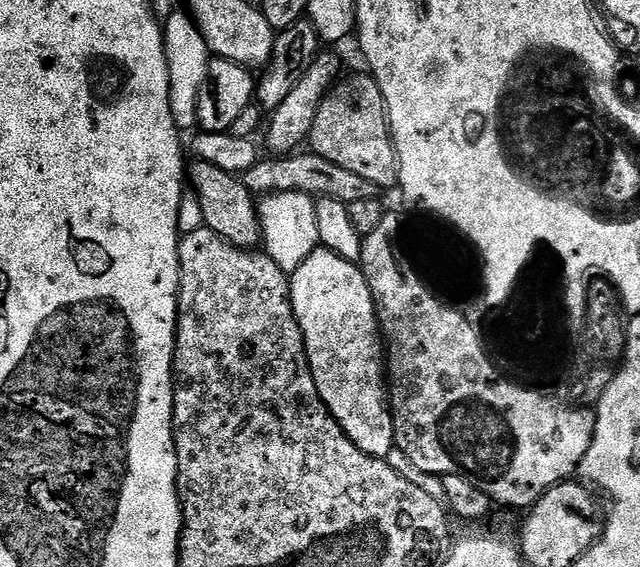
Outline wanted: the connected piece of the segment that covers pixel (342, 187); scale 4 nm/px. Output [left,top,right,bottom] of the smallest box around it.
[242,153,382,203]

